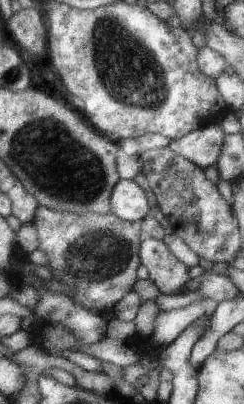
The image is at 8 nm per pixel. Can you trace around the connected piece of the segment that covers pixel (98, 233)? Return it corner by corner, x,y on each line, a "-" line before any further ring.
39,207
34,220
37,228
39,249
46,252
48,264
55,274
55,280
67,284
74,288
76,295
73,298
84,307
96,310
110,308
117,304
127,292
133,290
133,284
137,282
137,268
142,265
140,246
141,236
133,228
132,222
127,222
119,218
115,213
100,215
97,213
87,213
80,215
77,213
64,213
54,211
47,207

